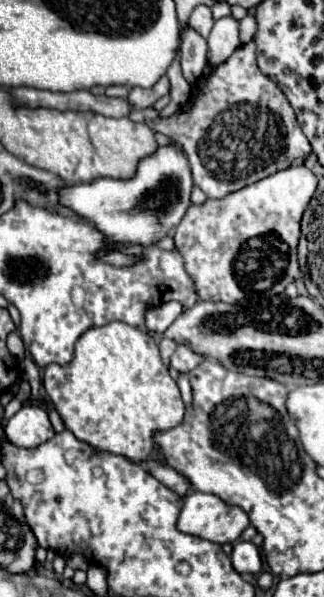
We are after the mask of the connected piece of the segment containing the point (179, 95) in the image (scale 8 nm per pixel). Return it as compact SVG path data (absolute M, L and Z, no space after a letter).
M179 59L173 61L173 65L169 67L167 71L167 77L171 81L171 101L167 107L161 109L159 117L171 117L171 113L177 113L187 101L189 101L189 95L191 95L191 85L185 81L185 77L181 75L181 65L179 65Z

